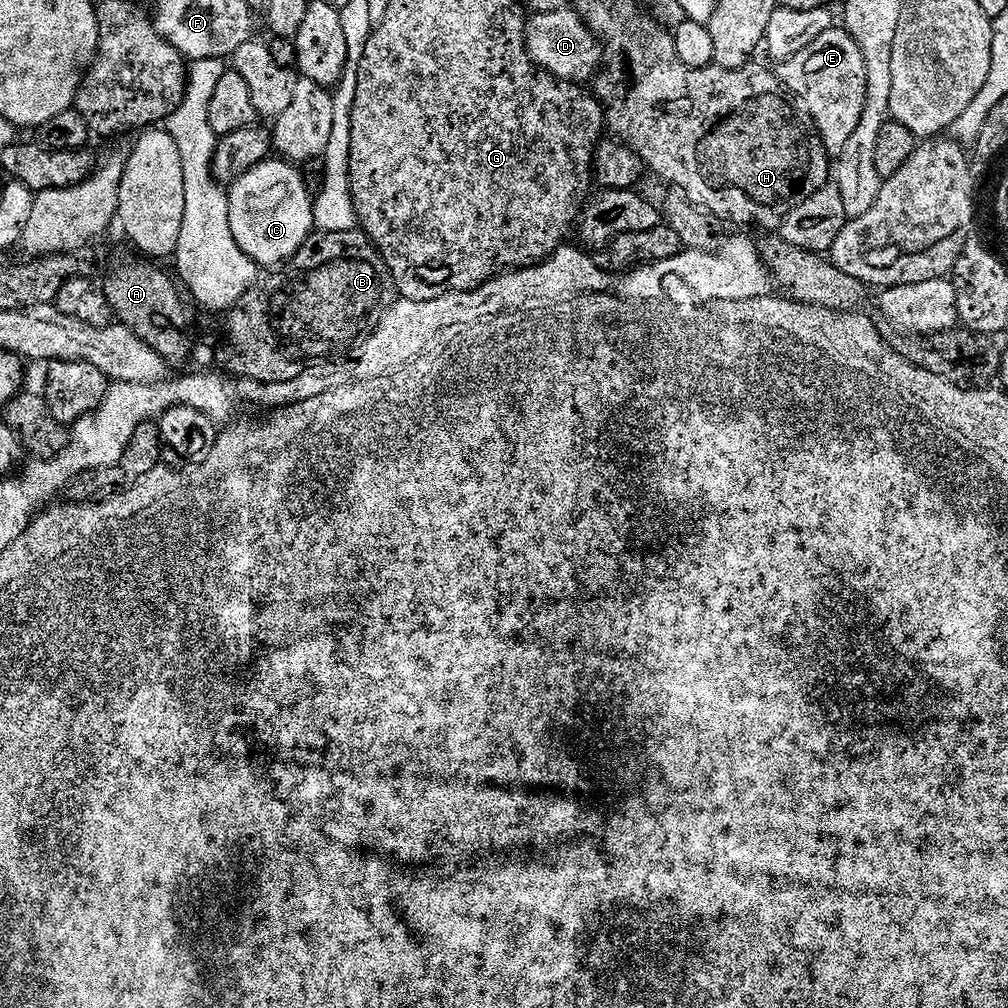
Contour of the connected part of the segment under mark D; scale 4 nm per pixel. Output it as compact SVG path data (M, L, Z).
M571 7L529 15L524 25L524 45L532 63L559 80L584 82L587 76L595 77L602 64L602 45L598 37Z

